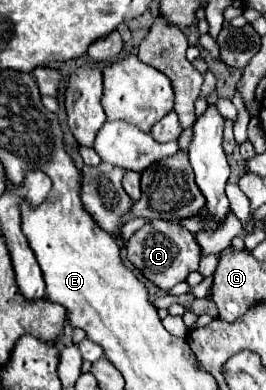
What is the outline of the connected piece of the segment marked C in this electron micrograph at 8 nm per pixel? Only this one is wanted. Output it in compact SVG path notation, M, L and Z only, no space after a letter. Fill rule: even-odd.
M149 220L143 228L139 228L131 240L127 242L127 260L155 286L169 290L175 284L183 282L189 272L199 268L201 250L197 248L197 240L193 234L175 222L167 220Z

